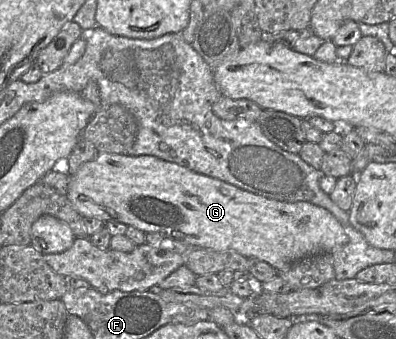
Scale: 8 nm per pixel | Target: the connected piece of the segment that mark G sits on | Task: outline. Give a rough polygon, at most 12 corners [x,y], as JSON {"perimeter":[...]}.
{"perimeter":[[149,155],[69,176],[82,217],[278,272],[348,242],[322,207]]}

